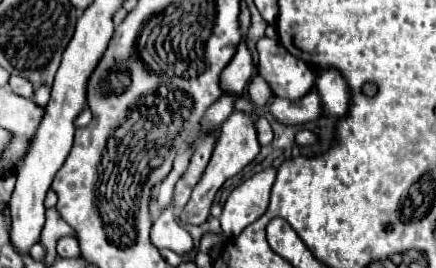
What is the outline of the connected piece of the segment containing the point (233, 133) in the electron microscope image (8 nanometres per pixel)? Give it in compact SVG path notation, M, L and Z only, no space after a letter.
M231 113L225 123L221 125L221 131L219 131L219 139L215 143L215 149L213 149L213 155L211 155L211 161L203 173L203 177L199 179L199 183L193 187L193 193L191 193L191 199L189 203L185 205L183 213L181 213L181 221L185 225L201 225L207 217L209 217L209 209L211 209L211 203L215 199L215 193L219 191L219 187L231 179L233 175L237 175L245 165L249 165L260 152L261 145L257 141L257 133L255 133L255 127L253 127L253 119L247 117L245 113Z

